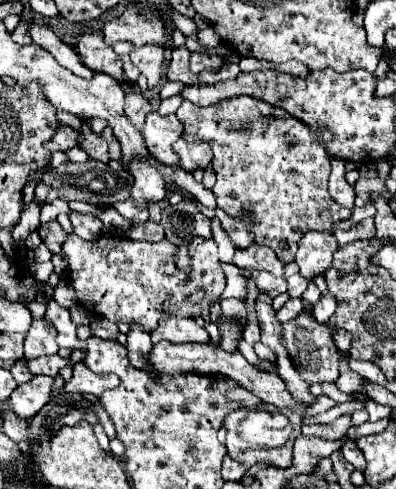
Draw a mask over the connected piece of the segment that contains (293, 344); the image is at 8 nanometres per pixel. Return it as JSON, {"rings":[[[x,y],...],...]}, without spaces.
{"rings":[[[300,313],[298,319],[288,321],[282,327],[284,331],[280,331],[280,335],[284,335],[284,345],[288,347],[288,355],[292,355],[292,363],[296,363],[296,371],[306,383],[314,385],[338,379],[338,349],[330,325],[318,323],[312,317],[312,313]]]}

